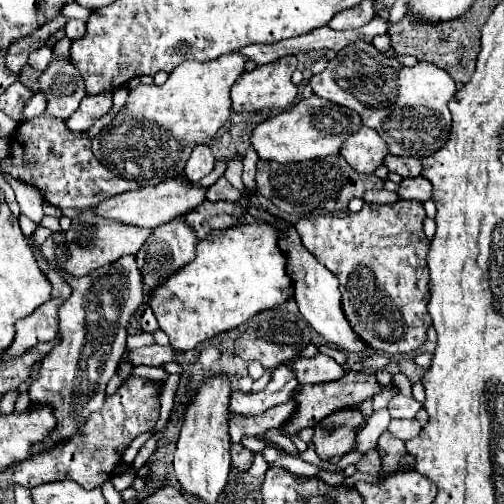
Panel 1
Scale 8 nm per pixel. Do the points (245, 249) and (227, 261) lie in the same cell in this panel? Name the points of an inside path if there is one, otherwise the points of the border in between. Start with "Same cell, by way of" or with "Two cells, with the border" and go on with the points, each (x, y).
Same cell, by way of (237, 260)

